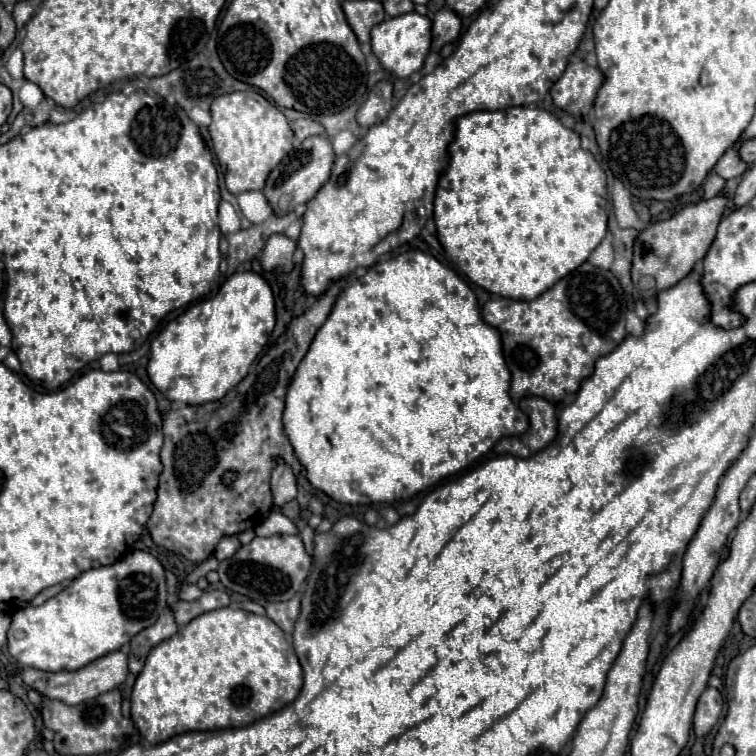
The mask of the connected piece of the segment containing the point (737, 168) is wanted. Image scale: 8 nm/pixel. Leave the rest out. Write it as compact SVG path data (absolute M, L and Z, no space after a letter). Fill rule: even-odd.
M740 142L734 144L730 150L726 150L724 156L718 160L718 164L714 166L714 172L720 174L724 180L736 178L746 170L744 162L740 162L740 158L736 158L736 146L740 146Z

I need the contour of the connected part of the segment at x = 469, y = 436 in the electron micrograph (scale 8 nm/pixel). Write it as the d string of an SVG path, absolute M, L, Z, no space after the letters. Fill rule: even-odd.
M408 250L396 258L374 264L362 278L340 292L328 320L314 336L306 358L302 358L296 376L288 386L284 408L286 436L294 448L294 454L306 468L310 484L344 504L392 504L398 500L408 500L414 494L428 490L444 478L460 472L464 466L470 466L474 460L492 450L492 446L502 436L522 434L528 430L528 426L528 416L516 408L510 398L510 374L502 356L498 330L482 320L476 296L468 284L452 268L440 264L434 256L428 256L420 250Z

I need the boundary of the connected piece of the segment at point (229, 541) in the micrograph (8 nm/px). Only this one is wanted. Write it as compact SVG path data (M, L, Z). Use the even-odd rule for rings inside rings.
M224 536L224 538L218 542L218 546L216 546L216 550L214 550L214 556L216 556L218 560L226 560L226 558L230 558L238 548L240 548L240 542L238 542L236 536Z

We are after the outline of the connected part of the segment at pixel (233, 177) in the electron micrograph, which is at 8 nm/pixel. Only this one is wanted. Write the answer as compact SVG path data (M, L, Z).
M254 90L218 96L212 102L210 112L213 153L216 161L226 166L224 180L228 192L242 194L246 190L262 190L272 168L292 150L294 132L290 130L286 116Z

